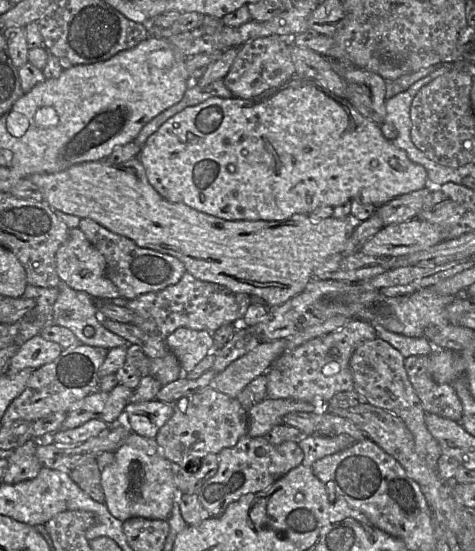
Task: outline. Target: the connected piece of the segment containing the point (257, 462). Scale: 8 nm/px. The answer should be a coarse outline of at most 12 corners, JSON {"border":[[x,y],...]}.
{"border":[[242,436],[199,490],[212,517],[303,462],[293,441]]}

